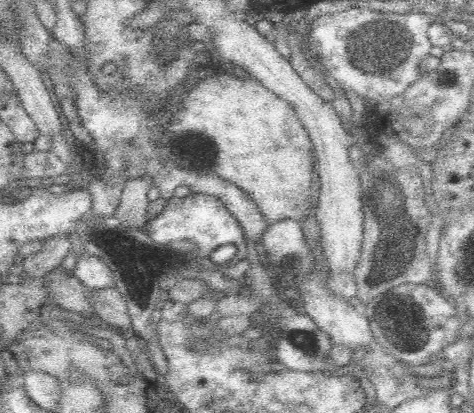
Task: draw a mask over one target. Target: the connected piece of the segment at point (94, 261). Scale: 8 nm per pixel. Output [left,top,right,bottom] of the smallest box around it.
[72,252,114,290]

